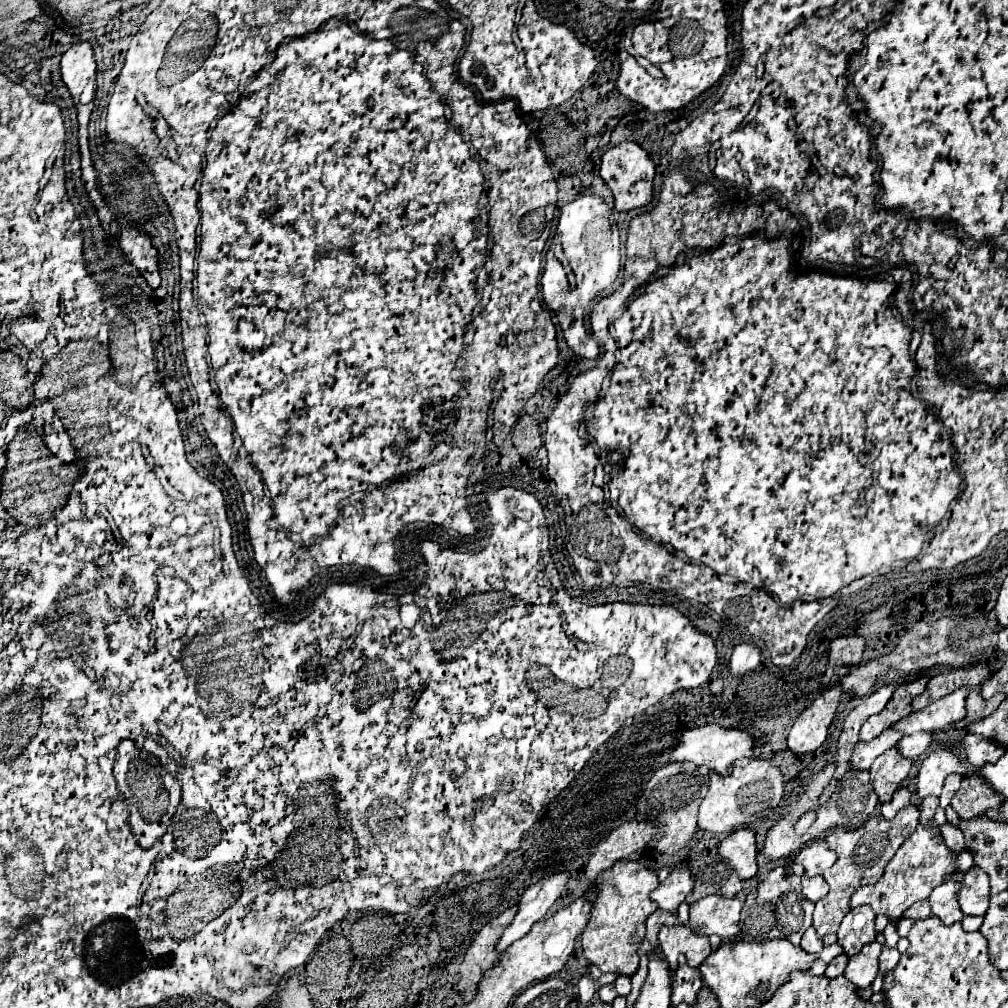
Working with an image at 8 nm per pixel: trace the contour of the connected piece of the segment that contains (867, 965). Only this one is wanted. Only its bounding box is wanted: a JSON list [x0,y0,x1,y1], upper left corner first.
[845,943,883,989]

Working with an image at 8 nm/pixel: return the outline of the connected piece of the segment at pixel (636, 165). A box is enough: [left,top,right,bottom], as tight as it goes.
[601,141,655,211]

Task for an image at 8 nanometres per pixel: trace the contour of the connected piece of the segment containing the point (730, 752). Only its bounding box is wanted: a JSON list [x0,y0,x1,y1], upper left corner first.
[671,725,755,773]

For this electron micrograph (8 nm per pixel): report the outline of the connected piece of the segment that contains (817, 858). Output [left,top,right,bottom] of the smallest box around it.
[795,839,837,877]

